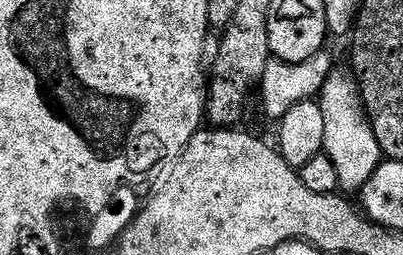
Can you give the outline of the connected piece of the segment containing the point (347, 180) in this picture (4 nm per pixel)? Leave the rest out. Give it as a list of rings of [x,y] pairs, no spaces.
[[[340,68],[334,69],[327,76],[319,93],[319,105],[323,112],[323,151],[335,166],[339,174],[341,190],[359,192],[371,180],[375,168],[380,166],[383,155],[379,148],[379,140],[375,140],[373,126],[365,114],[365,106],[361,103],[361,91],[357,89],[352,73],[345,74]]]

